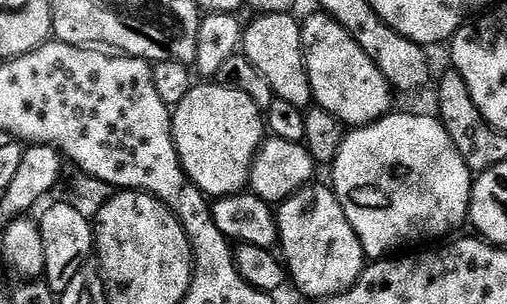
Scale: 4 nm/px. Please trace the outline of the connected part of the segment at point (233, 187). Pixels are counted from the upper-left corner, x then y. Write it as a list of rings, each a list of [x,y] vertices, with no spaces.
[[[217,83],[198,84],[188,91],[188,95],[184,95],[184,99],[179,105],[173,106],[170,130],[174,136],[174,146],[186,178],[201,193],[206,194],[210,199],[230,197],[247,188],[250,164],[254,161],[254,156],[258,153],[264,140],[264,113],[244,91]]]

